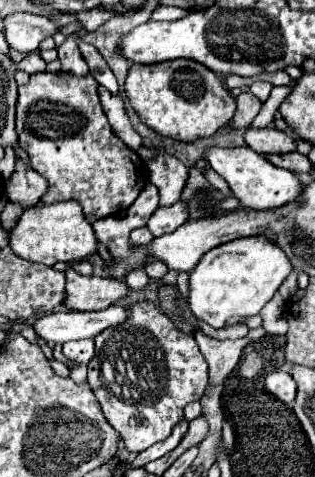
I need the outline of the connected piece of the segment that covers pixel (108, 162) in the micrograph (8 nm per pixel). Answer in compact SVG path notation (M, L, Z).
M44 71L30 75L30 81L18 89L16 131L22 149L30 157L30 165L50 183L46 195L42 195L42 203L48 205L74 199L82 205L88 223L122 213L122 209L128 209L148 183L148 169L140 155L126 147L126 143L118 135L114 135L100 105L98 81L90 73L84 77L66 71L60 73Z

